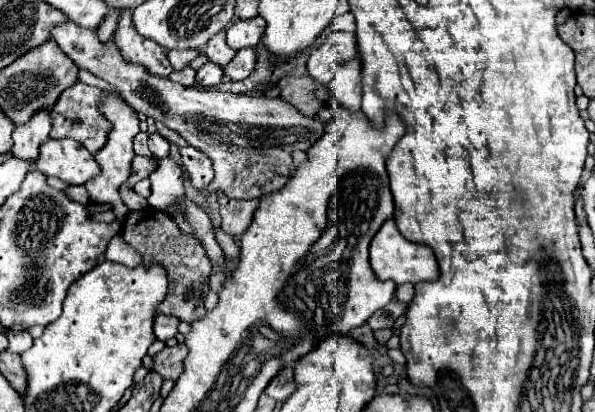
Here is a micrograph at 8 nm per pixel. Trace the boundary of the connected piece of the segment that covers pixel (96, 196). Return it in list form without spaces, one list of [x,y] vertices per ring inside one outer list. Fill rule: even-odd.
[[[106,94],[104,102],[102,102],[102,112],[106,114],[106,118],[110,118],[114,132],[110,132],[110,138],[106,142],[106,146],[96,154],[96,162],[100,164],[102,172],[98,178],[94,178],[94,182],[86,182],[86,190],[90,194],[90,200],[96,204],[112,204],[114,210],[122,210],[122,216],[128,212],[128,208],[122,204],[120,200],[120,186],[126,182],[126,178],[132,174],[132,158],[136,156],[132,150],[132,138],[138,134],[138,116],[134,112],[132,106],[128,106],[126,102],[118,100],[112,94]]]

